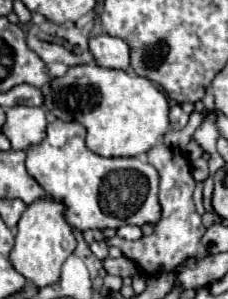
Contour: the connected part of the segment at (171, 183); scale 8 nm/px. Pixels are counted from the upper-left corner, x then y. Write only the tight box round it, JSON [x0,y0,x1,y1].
[107,143,207,275]

